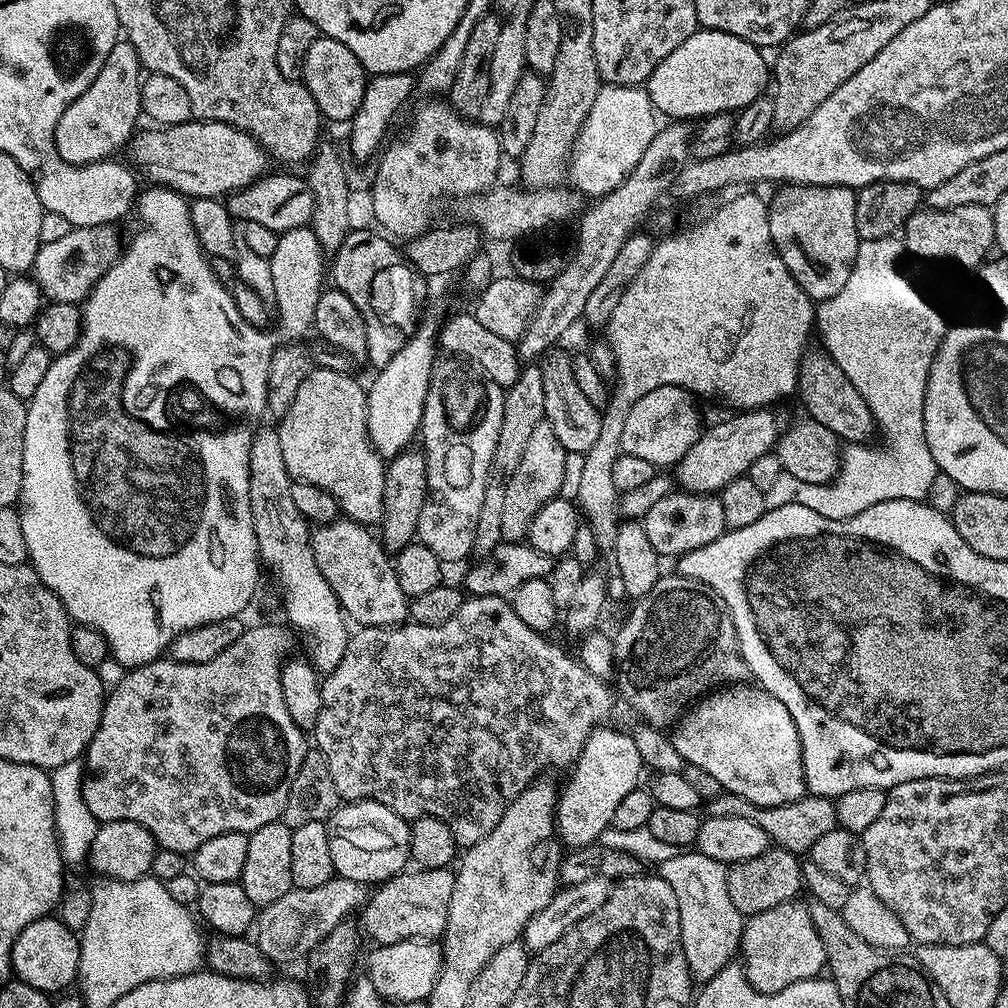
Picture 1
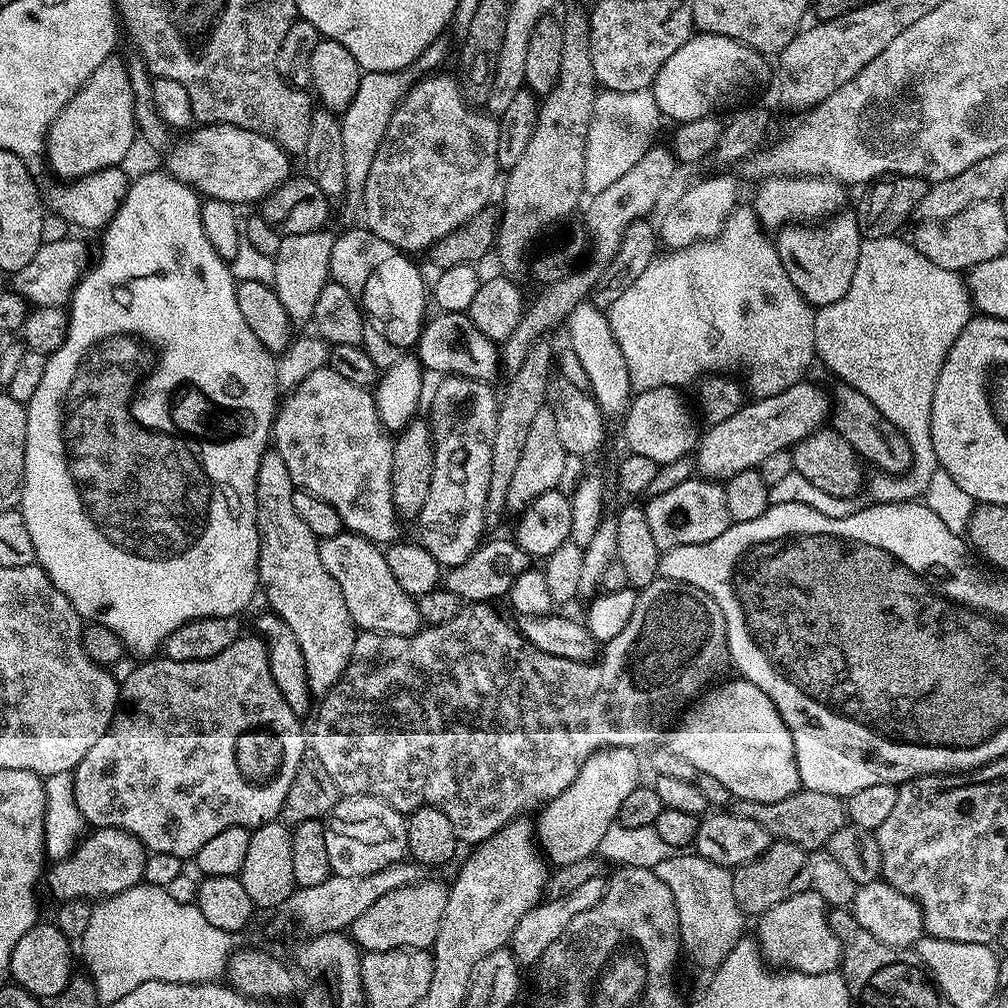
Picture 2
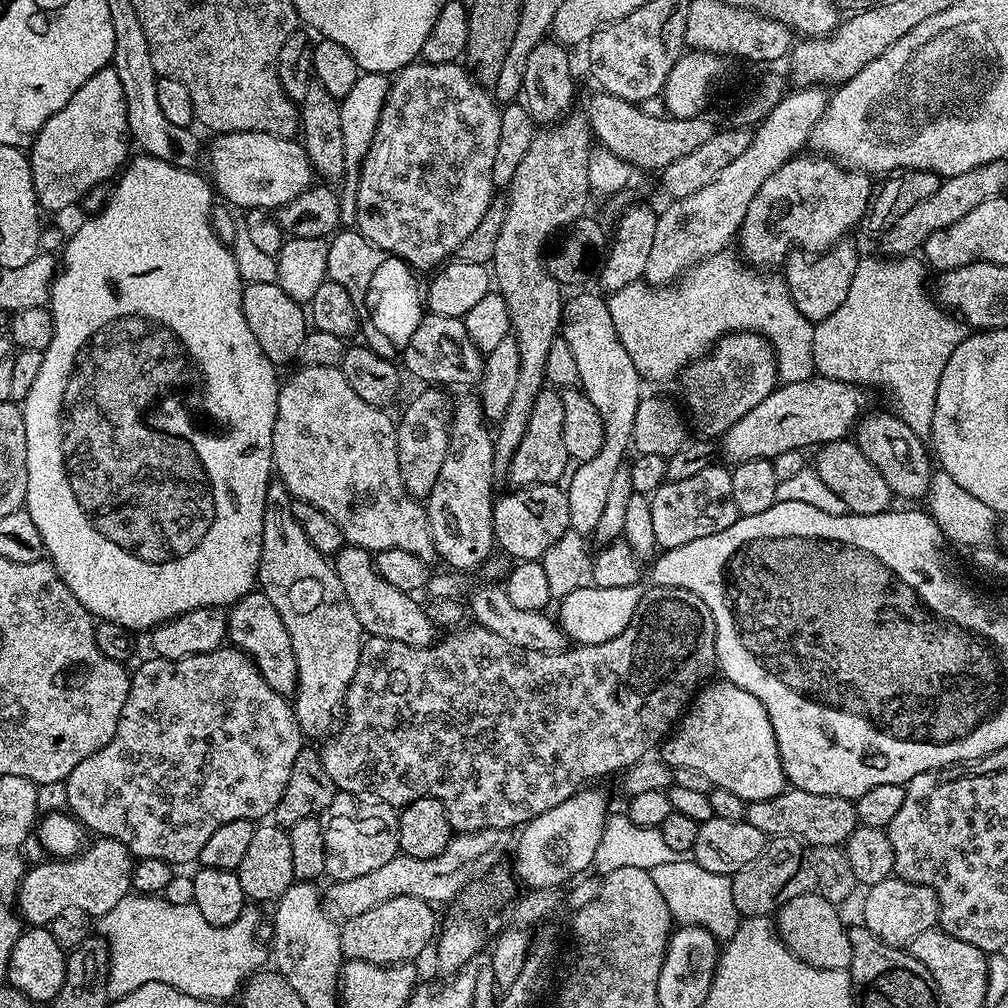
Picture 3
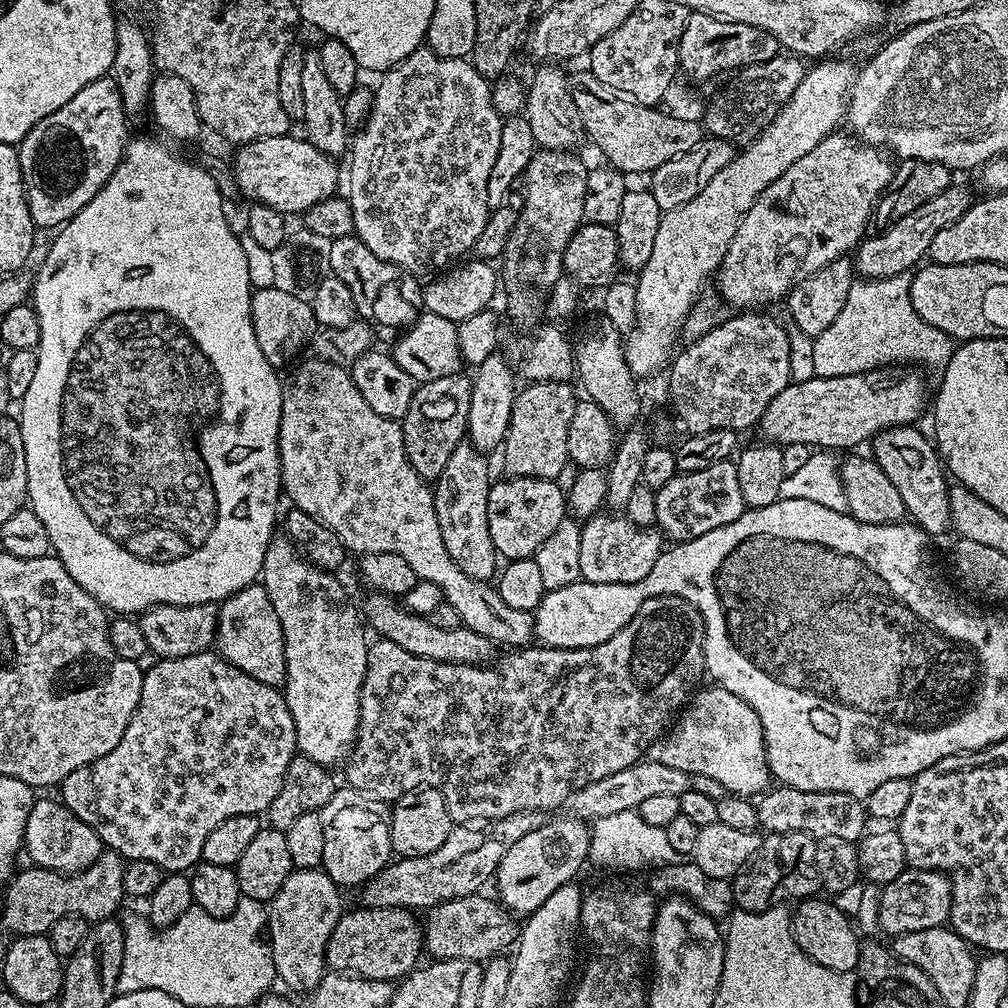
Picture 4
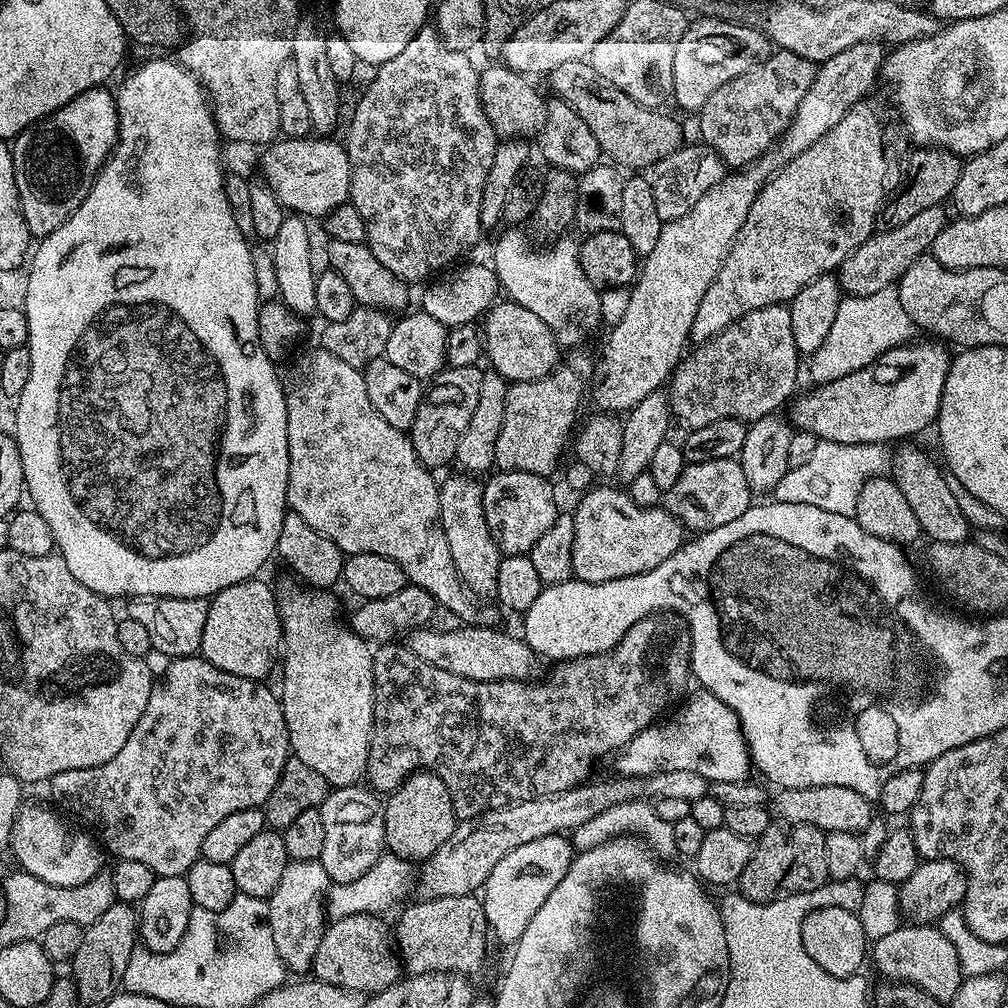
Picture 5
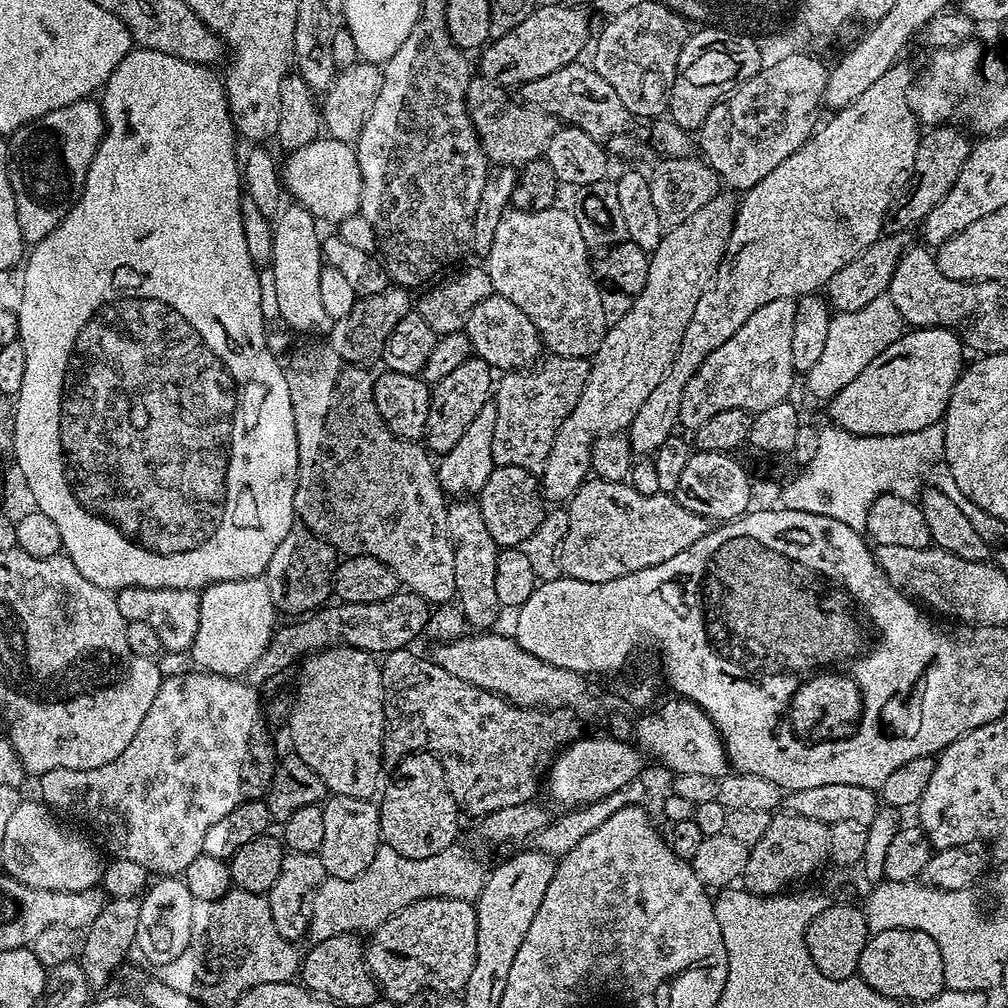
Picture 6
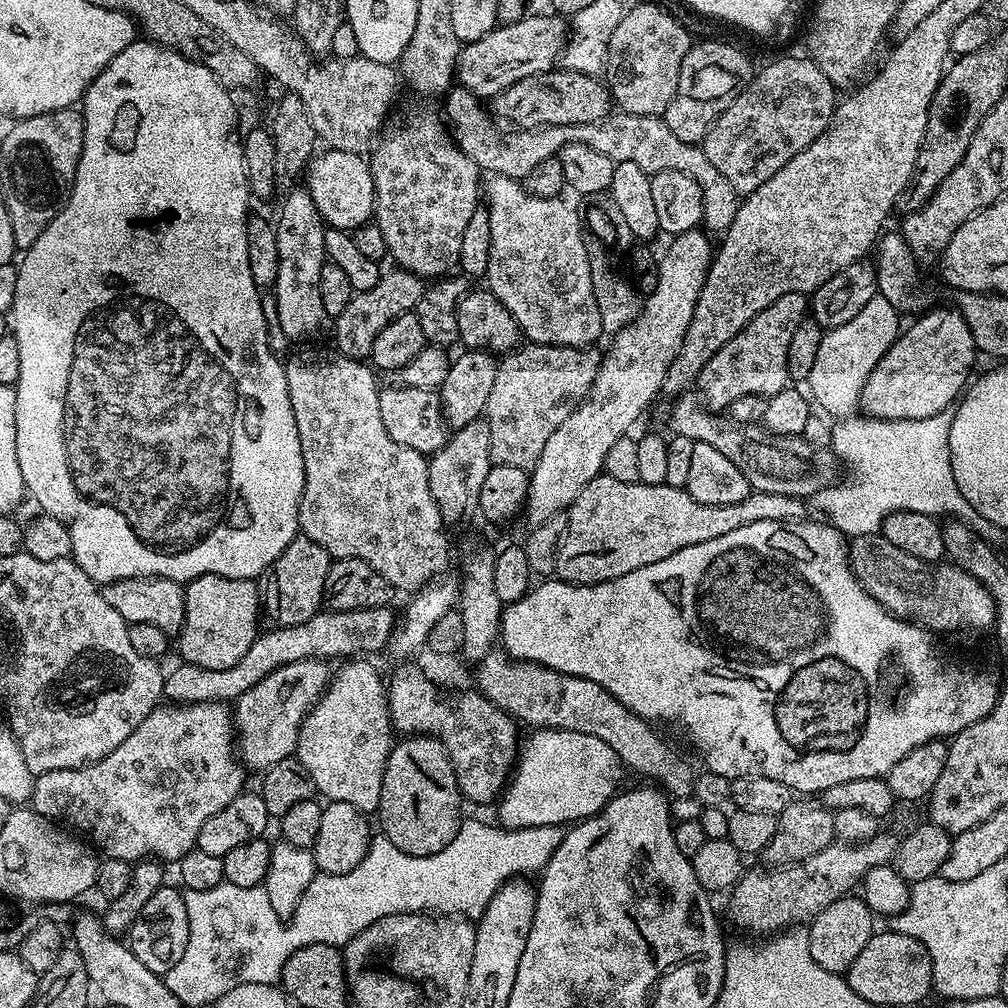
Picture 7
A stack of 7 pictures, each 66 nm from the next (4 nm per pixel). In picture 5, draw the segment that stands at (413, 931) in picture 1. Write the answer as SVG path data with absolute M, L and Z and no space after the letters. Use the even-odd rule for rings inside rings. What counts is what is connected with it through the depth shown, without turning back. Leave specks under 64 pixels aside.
M350 914L350 918L332 920L322 934L317 953L314 954L310 972L321 984L333 984L357 994L375 994L394 986L402 976L402 961L394 951L393 941L390 939L390 928L383 924L379 915Z

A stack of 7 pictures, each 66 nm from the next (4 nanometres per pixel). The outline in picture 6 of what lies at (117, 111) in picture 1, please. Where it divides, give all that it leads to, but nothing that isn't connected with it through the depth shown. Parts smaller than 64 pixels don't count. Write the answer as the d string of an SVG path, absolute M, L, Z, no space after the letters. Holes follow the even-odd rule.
M95 99L70 102L41 120L22 126L8 140L8 173L16 195L25 245L42 242L66 218L82 194L90 162L104 137L104 110Z

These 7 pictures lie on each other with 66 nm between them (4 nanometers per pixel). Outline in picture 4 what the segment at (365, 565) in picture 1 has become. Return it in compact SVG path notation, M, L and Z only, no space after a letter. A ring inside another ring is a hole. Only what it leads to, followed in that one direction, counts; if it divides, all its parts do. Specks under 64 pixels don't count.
M383 594L369 595L369 600L362 604L362 616L367 627L377 637L394 642L394 646L402 646L402 650L410 650L410 654L418 654L418 658L430 658L436 662L447 664L476 664L488 651L494 648L491 640L482 634L474 634L474 630L463 626L450 630L441 630L434 626L428 617L419 616L408 611L399 599Z

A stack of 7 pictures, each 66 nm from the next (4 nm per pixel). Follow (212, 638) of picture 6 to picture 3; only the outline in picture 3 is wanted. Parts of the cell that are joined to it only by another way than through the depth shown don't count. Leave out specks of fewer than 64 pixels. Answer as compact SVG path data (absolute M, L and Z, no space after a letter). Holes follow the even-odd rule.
M253 590L231 605L227 613L228 640L231 647L245 652L256 663L270 690L285 698L295 697L298 686L298 662L294 662L294 646L290 646L286 622L282 622L282 614L274 610L274 602L270 602L270 598L266 598L264 592Z

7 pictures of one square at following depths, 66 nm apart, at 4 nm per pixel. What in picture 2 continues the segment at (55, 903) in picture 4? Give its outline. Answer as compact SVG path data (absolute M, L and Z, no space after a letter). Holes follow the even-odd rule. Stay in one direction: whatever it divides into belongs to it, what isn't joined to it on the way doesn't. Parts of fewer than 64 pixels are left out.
M92 828L71 855L47 869L46 884L48 880L49 890L60 902L92 896L107 898L143 881L147 857L144 843L133 832L121 828Z

